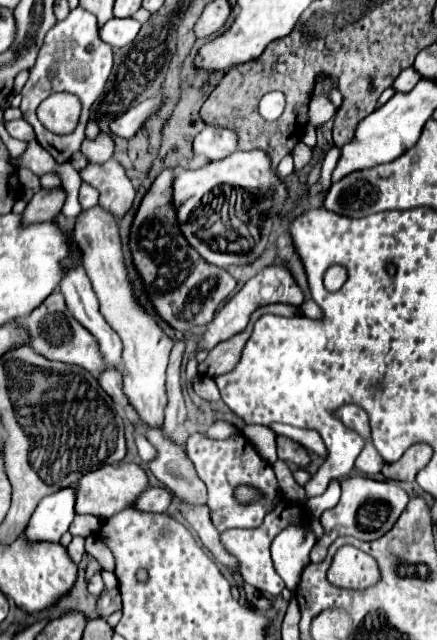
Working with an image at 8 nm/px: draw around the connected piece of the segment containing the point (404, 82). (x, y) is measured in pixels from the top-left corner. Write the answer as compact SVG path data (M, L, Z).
M408 67L408 69L404 69L404 71L398 75L398 79L392 83L392 87L394 87L396 91L406 93L406 91L410 91L410 89L418 83L418 79L420 79L420 73L418 73L414 67Z

